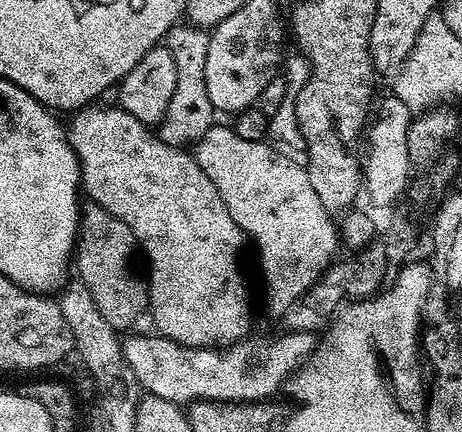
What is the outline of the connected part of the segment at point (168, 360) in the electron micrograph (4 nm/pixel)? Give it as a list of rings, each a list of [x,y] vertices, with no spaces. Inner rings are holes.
[[[303,331],[281,333],[277,339],[268,339],[257,349],[249,341],[232,344],[231,347],[213,349],[211,347],[184,347],[172,339],[165,339],[159,333],[152,335],[132,335],[121,342],[121,353],[124,363],[140,382],[141,388],[154,397],[162,397],[171,403],[191,405],[198,399],[213,399],[223,403],[255,403],[271,400],[271,395],[280,386],[291,380],[294,372],[314,350],[314,339],[311,334]]]

